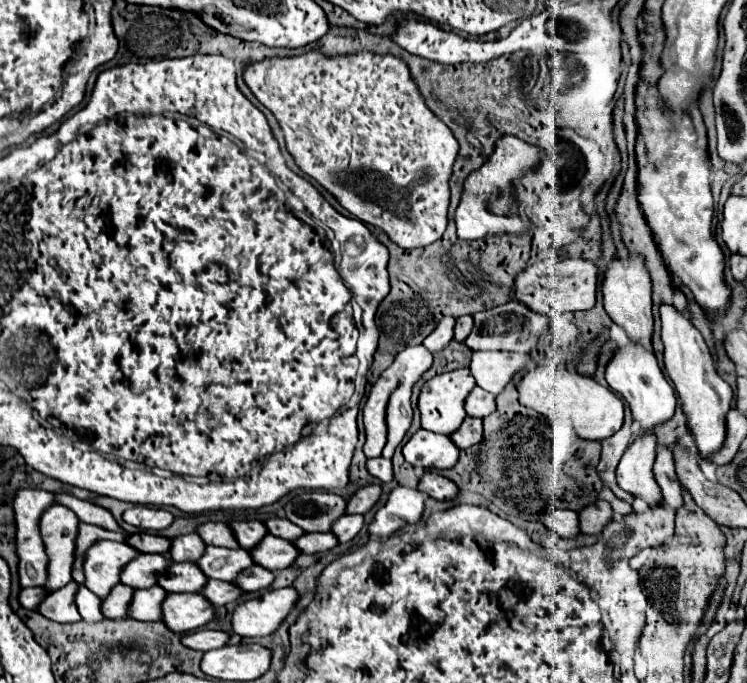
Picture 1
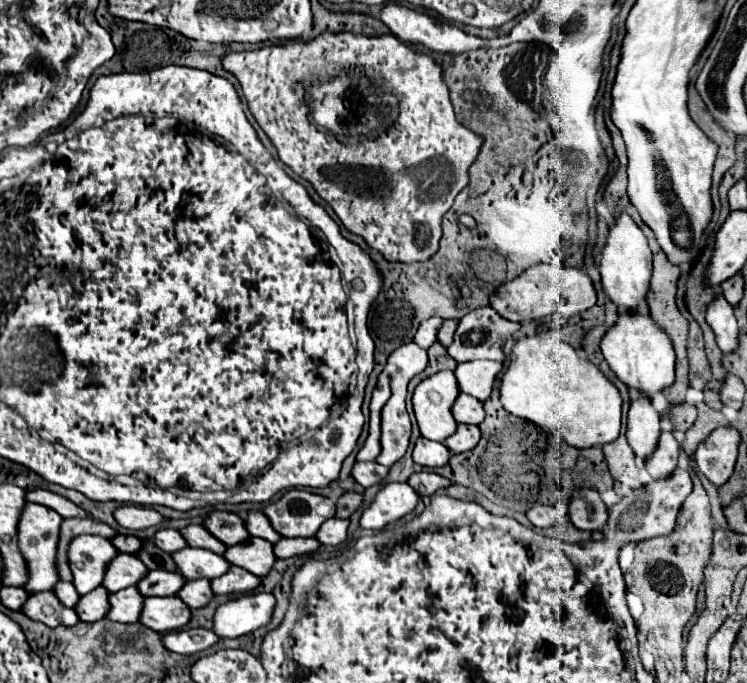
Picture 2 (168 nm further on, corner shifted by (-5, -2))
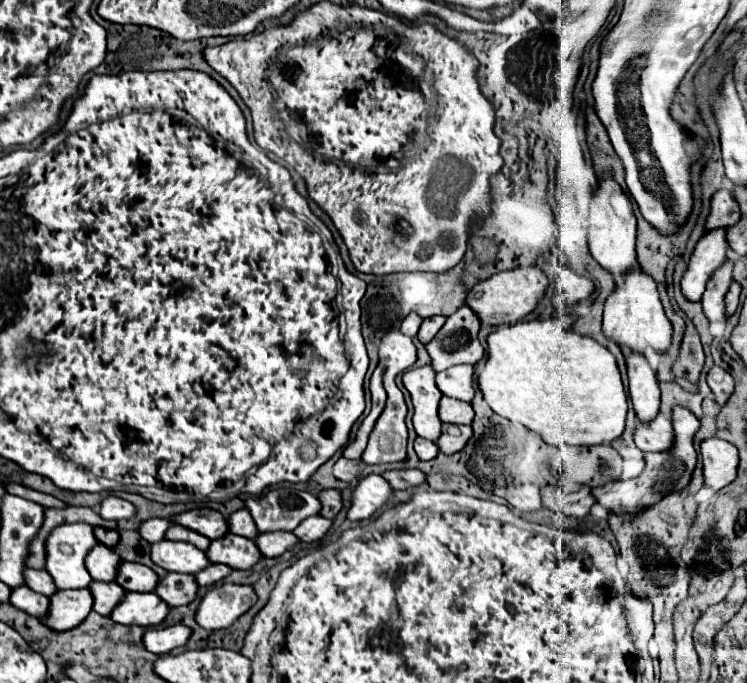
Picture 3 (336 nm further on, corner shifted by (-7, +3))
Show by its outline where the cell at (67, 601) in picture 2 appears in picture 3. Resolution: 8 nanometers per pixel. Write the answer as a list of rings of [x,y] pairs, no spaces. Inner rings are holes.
[[[27,570],[27,586],[39,594],[43,594],[43,590],[51,590],[51,594],[57,592],[51,576],[45,570]]]

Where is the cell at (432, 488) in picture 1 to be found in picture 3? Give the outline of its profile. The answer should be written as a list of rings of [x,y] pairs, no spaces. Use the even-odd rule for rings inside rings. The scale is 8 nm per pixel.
[[[389,470],[389,472],[383,472],[381,476],[391,482],[393,490],[419,486],[425,480],[425,474],[421,470]]]

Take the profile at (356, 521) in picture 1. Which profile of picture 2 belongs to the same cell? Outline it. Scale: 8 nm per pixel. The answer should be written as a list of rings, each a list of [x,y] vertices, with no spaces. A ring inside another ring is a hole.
[[[331,517],[327,519],[321,529],[317,531],[317,539],[323,543],[323,545],[339,545],[347,539],[347,529],[349,529],[349,519],[337,519],[337,517]]]

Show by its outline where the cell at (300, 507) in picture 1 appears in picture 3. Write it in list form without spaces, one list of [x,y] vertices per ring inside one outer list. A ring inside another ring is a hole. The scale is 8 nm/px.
[[[273,488],[261,496],[247,498],[245,508],[249,510],[259,532],[275,530],[295,530],[301,520],[319,514],[321,502],[305,492],[295,488]]]

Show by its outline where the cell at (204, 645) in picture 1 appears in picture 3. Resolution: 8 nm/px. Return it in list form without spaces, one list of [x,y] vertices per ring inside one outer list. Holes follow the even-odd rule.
[[[167,626],[167,628],[149,628],[143,634],[145,650],[153,654],[167,654],[173,648],[185,646],[191,636],[191,628],[187,626]]]

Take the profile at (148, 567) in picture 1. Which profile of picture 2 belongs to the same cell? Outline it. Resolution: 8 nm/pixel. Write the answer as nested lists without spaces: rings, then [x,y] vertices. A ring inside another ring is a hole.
[[[119,553],[107,567],[105,573],[105,589],[109,589],[111,593],[121,591],[125,587],[137,585],[145,575],[149,573],[147,565],[137,557],[137,555],[127,555],[127,553]]]

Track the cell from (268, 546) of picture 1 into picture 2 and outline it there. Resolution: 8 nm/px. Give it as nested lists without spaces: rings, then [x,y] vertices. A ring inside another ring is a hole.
[[[251,537],[245,543],[227,547],[225,559],[259,577],[265,577],[277,561],[277,557],[273,555],[273,545],[269,541],[257,539],[257,537]]]

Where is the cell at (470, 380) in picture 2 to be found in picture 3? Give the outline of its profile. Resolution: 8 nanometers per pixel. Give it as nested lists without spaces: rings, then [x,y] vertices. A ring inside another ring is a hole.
[[[459,364],[451,366],[435,376],[435,384],[439,386],[443,396],[451,396],[463,402],[473,400],[473,366]]]

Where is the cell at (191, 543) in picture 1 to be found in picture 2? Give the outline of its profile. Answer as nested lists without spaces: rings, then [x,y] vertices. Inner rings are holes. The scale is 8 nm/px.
[[[161,529],[161,531],[157,531],[153,543],[159,549],[167,551],[167,553],[175,553],[175,551],[181,551],[181,549],[187,547],[185,539],[181,539],[181,533],[175,531],[175,529]]]

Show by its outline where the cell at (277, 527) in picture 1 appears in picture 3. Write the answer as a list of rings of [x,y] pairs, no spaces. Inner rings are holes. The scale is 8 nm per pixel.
[[[245,508],[233,512],[233,514],[227,518],[227,530],[229,530],[231,534],[237,534],[237,536],[243,536],[243,538],[251,538],[251,540],[259,536],[255,522],[253,522],[251,514],[249,514]]]

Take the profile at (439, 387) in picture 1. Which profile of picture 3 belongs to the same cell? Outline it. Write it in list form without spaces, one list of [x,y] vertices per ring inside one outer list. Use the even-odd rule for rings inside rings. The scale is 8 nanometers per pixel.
[[[431,366],[411,368],[403,374],[403,386],[411,394],[411,402],[415,408],[413,426],[417,436],[437,442],[441,436],[441,420],[439,420],[439,400],[441,392],[435,386],[435,372]]]

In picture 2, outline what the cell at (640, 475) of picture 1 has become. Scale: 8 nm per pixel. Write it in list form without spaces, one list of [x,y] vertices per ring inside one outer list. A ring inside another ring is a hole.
[[[635,393],[627,421],[627,443],[633,449],[639,467],[643,467],[643,459],[649,457],[659,443],[659,421],[661,417],[653,409],[651,401],[645,395]]]

